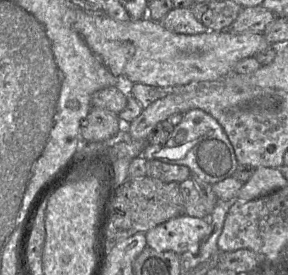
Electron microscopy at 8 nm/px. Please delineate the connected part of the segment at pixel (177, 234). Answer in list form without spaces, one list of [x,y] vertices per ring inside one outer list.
[[[186,214],[172,218],[145,233],[147,245],[160,252],[171,251],[178,255],[190,249],[196,249],[199,244],[212,233],[210,215],[205,218],[191,217]]]

